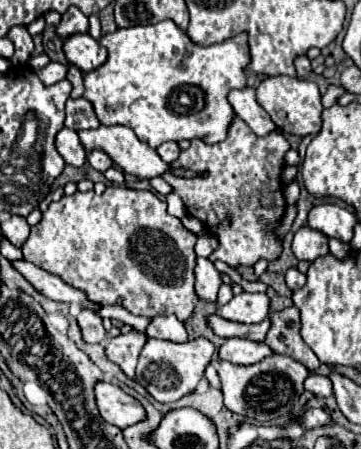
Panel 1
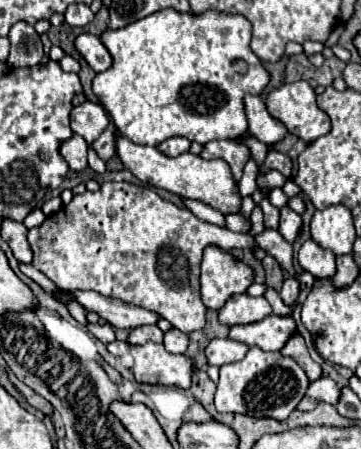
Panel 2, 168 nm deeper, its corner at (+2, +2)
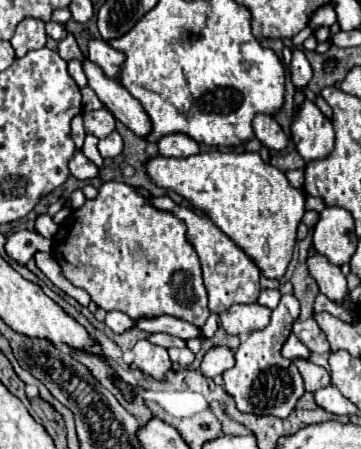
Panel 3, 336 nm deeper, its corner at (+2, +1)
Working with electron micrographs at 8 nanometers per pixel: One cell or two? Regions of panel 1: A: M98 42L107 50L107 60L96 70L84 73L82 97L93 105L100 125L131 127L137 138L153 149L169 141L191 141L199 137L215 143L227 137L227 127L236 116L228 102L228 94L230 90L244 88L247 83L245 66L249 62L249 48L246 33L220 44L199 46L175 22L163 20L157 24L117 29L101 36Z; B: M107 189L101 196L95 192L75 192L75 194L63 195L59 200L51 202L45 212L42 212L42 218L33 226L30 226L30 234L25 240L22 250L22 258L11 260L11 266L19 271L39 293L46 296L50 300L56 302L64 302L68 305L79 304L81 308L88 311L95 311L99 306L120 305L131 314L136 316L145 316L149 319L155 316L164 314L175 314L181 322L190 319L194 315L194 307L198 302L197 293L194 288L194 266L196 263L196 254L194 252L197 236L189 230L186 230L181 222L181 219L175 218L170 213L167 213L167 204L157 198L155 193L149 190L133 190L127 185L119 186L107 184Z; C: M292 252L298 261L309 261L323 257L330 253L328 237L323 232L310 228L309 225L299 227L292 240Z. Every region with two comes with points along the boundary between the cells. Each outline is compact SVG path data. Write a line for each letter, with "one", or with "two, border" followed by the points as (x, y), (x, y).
A: one
B: two, border (22, 258), (28, 259), (38, 267), (58, 275), (67, 284), (82, 291), (98, 306)
C: one

